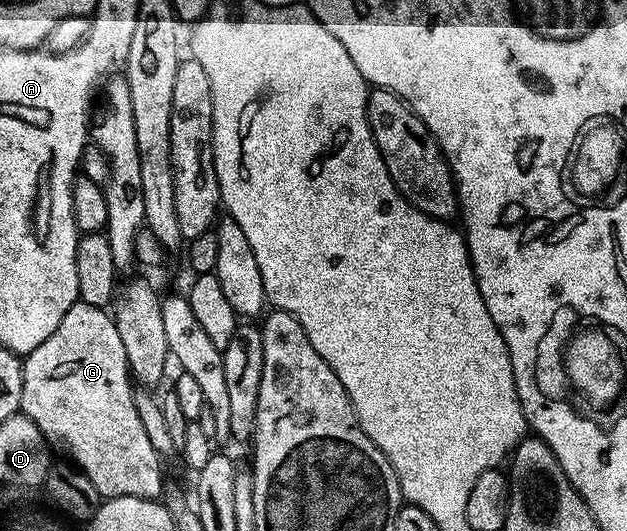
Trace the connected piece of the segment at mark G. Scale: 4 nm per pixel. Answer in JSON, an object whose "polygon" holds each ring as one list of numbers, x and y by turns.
{"polygon":[[81,301,74,303,72,309,64,313,64,321,56,325,56,333,52,333,48,341,36,345,36,349,32,349,22,359,21,414,36,421,47,444,55,452,63,451,70,458,67,460,83,471,92,485,96,485,103,500,140,497,158,501,164,495,164,463,148,441,144,424,133,403,134,392,130,366,126,363,124,353,124,341,120,341,120,333,111,312]]}

